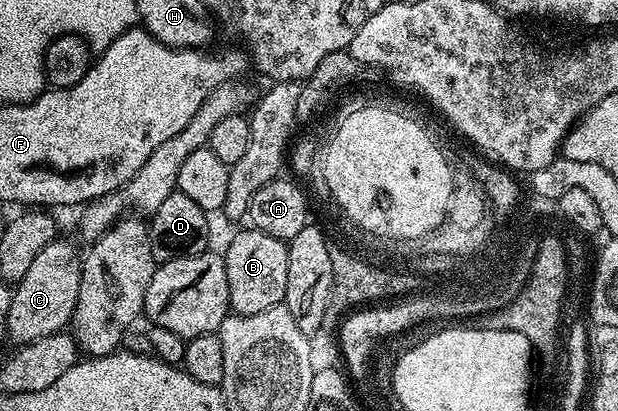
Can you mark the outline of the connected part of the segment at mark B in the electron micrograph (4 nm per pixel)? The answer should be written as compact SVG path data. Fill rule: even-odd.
M246 226L243 232L231 238L224 251L231 313L240 316L260 314L260 310L279 307L285 301L289 253L287 241L272 238L272 234L264 234L253 226Z

